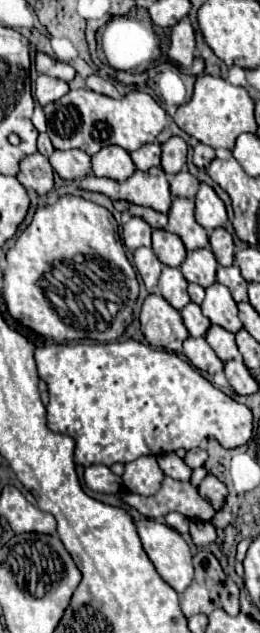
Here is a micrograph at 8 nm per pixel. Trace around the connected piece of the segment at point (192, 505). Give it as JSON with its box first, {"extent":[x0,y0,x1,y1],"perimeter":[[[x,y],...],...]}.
{"extent":[123,477,215,521],"perimeter":[[[165,477],[161,489],[149,497],[123,489],[123,501],[149,519],[161,519],[171,511],[179,511],[197,521],[211,521],[215,515],[215,509],[201,499],[191,481],[175,481],[171,477]]]}

